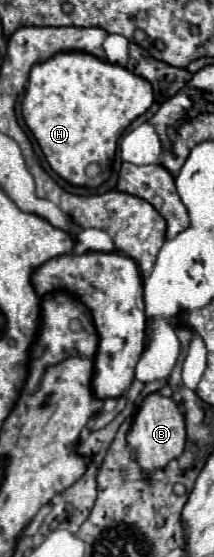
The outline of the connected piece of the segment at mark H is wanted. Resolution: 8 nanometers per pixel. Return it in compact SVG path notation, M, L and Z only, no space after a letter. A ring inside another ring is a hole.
M59 52L31 68L21 112L51 168L73 186L97 188L111 174L119 136L151 104L153 90L145 78L87 52ZM91 162L103 168L97 178L85 174Z

